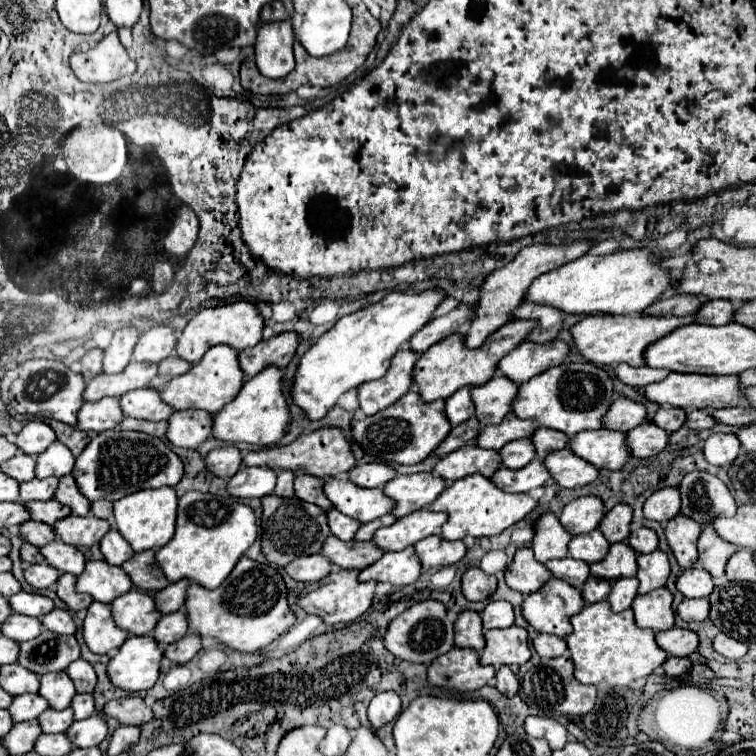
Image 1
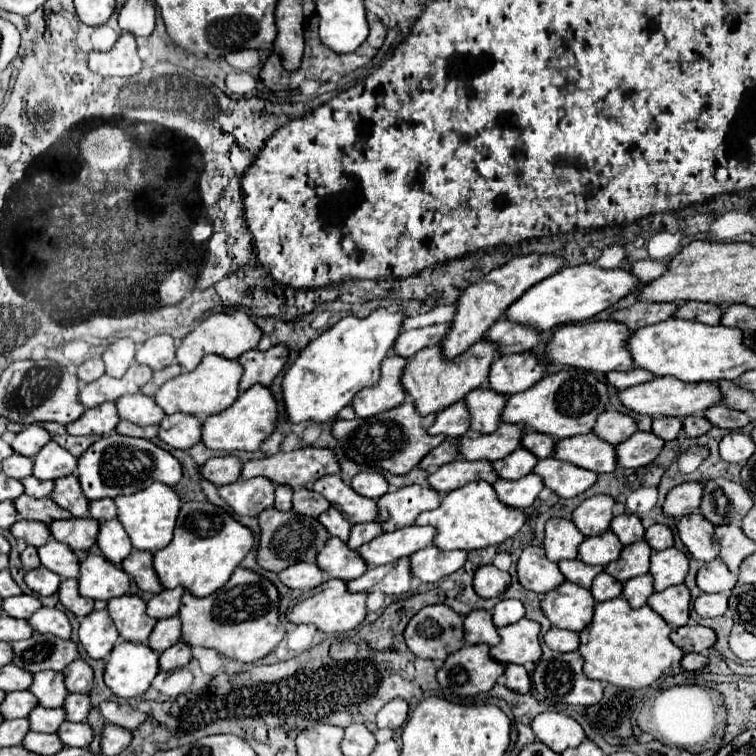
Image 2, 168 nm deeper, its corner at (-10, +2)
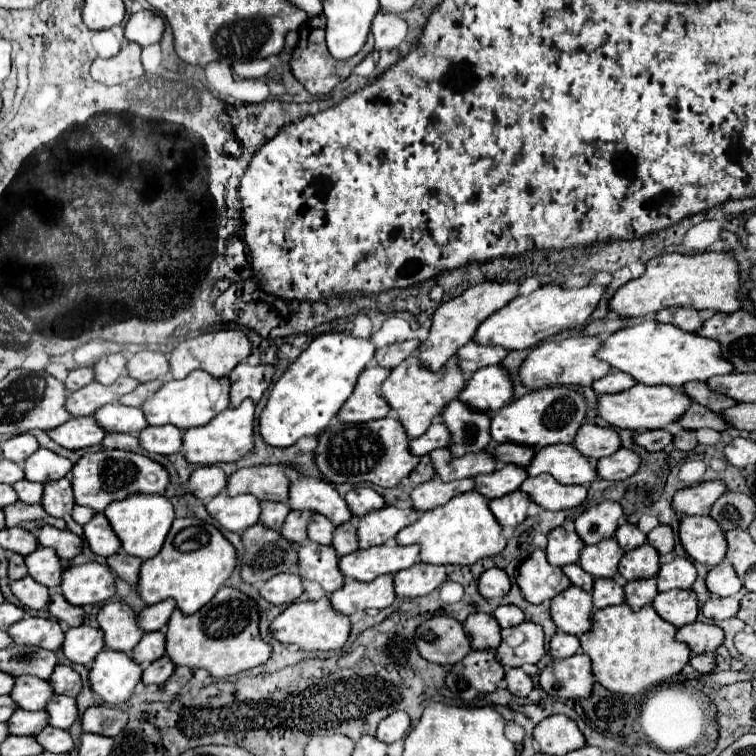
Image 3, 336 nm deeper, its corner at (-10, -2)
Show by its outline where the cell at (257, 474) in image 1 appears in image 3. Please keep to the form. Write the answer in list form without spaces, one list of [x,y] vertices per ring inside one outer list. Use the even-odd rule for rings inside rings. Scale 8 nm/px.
[[[219,493],[211,501],[207,501],[205,507],[225,531],[233,533],[243,533],[259,519],[259,501],[255,501],[255,497],[251,495],[227,497],[225,493]]]

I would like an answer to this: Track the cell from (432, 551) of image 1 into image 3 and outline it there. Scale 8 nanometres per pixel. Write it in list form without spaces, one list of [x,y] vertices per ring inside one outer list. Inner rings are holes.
[[[411,565],[399,573],[395,573],[395,595],[401,599],[423,597],[437,589],[447,579],[443,565]]]

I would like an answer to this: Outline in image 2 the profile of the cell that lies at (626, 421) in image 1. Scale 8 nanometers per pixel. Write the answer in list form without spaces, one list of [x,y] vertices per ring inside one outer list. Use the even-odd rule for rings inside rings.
[[[605,411],[599,421],[595,423],[593,433],[603,437],[605,441],[619,445],[621,441],[629,439],[637,431],[637,423],[631,415],[619,413],[619,411]]]

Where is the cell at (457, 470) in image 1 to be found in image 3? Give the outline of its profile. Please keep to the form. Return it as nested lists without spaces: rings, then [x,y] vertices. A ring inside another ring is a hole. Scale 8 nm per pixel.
[[[467,479],[467,481],[453,481],[453,483],[443,483],[443,481],[427,481],[427,483],[421,483],[417,485],[413,491],[411,491],[411,507],[415,511],[429,511],[429,509],[435,509],[435,507],[441,507],[445,505],[451,497],[455,495],[461,495],[461,493],[467,493],[467,491],[473,491],[471,489],[471,481],[473,479]]]

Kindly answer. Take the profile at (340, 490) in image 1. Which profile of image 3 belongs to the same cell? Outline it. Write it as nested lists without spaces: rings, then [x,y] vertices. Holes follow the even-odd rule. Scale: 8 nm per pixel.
[[[299,475],[289,483],[289,507],[295,511],[321,513],[333,525],[341,525],[353,519],[347,503],[331,483],[305,475]]]

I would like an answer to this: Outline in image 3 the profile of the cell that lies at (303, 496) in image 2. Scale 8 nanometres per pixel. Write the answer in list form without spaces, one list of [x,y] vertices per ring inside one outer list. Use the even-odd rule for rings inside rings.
[[[291,511],[287,515],[283,527],[281,527],[281,535],[293,545],[301,543],[307,537],[307,521],[311,519],[311,515],[313,513],[295,513],[295,511]]]

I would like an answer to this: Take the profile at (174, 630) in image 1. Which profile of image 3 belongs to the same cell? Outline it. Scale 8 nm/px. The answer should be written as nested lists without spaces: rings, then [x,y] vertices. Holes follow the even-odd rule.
[[[155,631],[155,633],[145,633],[139,641],[139,645],[135,645],[131,659],[135,663],[139,663],[141,667],[151,665],[155,659],[163,657],[163,633]]]

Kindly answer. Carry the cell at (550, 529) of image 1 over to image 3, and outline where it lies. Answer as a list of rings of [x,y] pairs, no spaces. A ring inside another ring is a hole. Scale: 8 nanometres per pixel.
[[[557,527],[549,531],[549,543],[547,543],[547,559],[555,567],[563,567],[569,563],[575,563],[579,559],[579,553],[583,549],[583,541],[575,531],[567,531],[563,527]]]

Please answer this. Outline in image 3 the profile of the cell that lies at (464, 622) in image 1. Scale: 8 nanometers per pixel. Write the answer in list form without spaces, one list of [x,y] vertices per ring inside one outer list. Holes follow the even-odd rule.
[[[471,613],[463,623],[473,649],[497,649],[501,643],[501,627],[489,613]]]

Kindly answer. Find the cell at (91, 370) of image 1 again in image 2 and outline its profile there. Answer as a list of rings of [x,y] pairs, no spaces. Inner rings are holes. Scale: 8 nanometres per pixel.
[[[101,357],[87,359],[83,365],[79,365],[79,371],[77,371],[77,375],[81,377],[83,383],[91,383],[91,381],[99,379],[103,373],[105,373],[105,363]]]

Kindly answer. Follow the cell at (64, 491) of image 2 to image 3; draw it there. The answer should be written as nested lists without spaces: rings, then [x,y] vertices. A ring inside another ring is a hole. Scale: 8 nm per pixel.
[[[67,477],[57,479],[57,481],[49,481],[45,483],[45,491],[43,491],[43,501],[41,501],[43,509],[51,515],[51,517],[59,517],[67,523],[67,529],[75,535],[83,536],[83,527],[77,525],[71,519],[71,509],[75,505],[73,501],[73,489],[71,489],[71,481]]]

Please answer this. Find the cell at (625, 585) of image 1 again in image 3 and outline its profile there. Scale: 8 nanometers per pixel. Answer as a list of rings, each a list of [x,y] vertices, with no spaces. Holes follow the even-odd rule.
[[[639,579],[625,583],[625,601],[633,611],[639,611],[643,605],[649,605],[657,595],[655,579]]]

